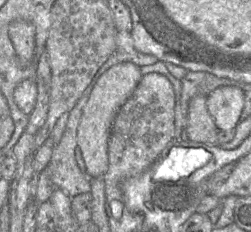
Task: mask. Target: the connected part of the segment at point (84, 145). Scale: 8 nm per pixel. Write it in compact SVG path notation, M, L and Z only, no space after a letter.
M122 62L110 67L97 80L83 108L77 130L77 146L85 163L86 171L91 179L103 178L108 169L108 140L114 118L130 97L142 73L140 67L131 62Z

